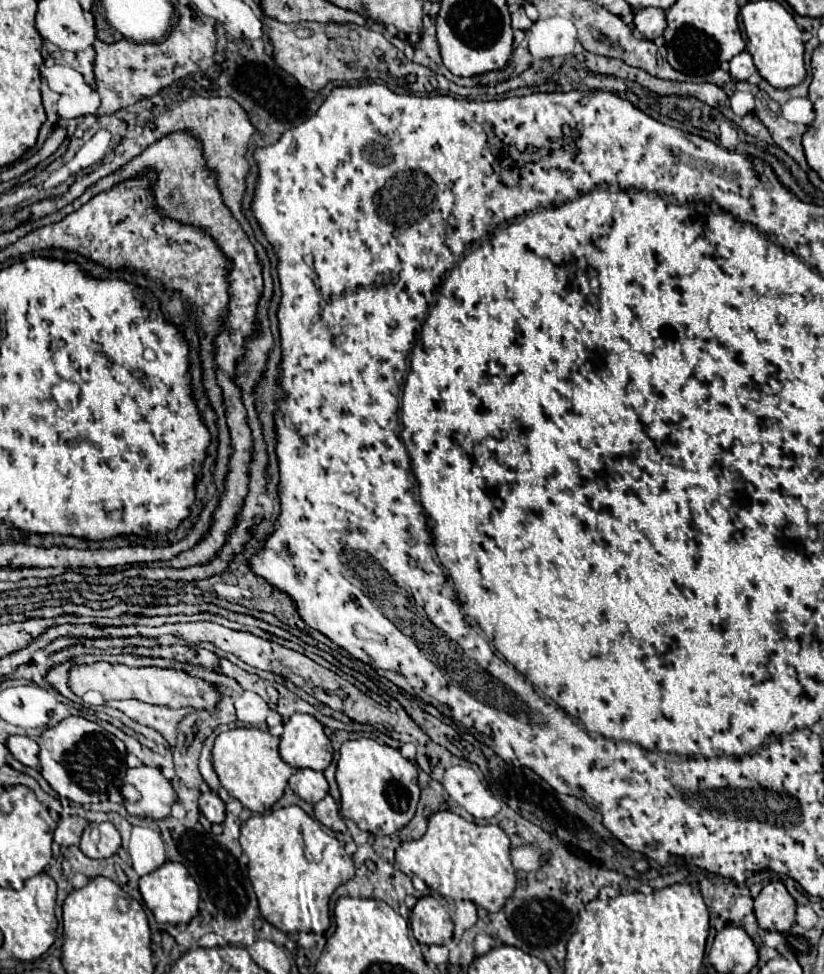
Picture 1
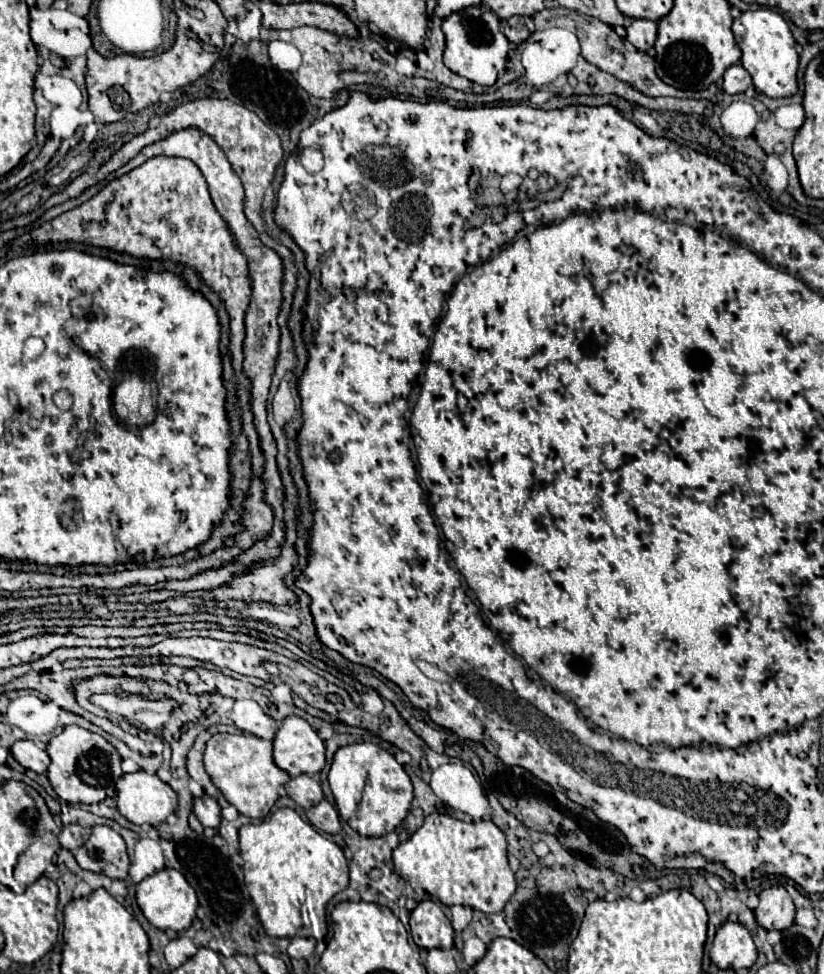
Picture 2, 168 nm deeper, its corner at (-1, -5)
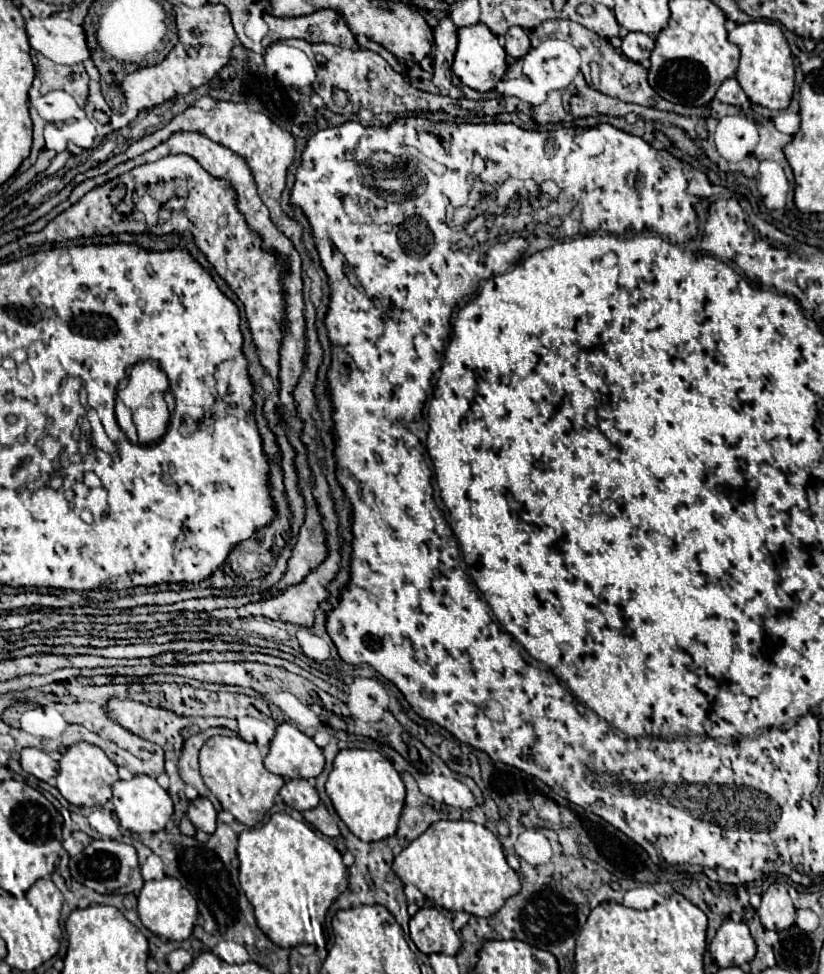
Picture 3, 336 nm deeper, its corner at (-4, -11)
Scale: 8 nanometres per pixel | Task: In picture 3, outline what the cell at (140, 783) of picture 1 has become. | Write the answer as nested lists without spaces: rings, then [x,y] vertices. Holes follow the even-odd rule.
[[[134,776],[132,780],[118,780],[112,786],[112,802],[114,802],[114,812],[118,816],[118,822],[122,828],[136,832],[136,834],[152,834],[158,830],[164,830],[168,820],[172,818],[172,800],[168,792],[150,776]]]

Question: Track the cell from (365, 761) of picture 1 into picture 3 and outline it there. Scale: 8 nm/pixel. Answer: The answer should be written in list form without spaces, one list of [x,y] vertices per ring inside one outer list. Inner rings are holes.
[[[340,750],[326,780],[326,794],[350,832],[364,842],[374,842],[396,832],[406,788],[392,762],[382,754],[374,750]]]

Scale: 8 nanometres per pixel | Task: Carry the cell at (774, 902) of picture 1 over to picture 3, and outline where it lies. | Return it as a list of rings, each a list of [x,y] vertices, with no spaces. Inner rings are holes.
[[[770,884],[770,888],[762,894],[758,916],[762,926],[768,930],[790,928],[796,918],[796,908],[788,896],[788,890],[780,884]]]

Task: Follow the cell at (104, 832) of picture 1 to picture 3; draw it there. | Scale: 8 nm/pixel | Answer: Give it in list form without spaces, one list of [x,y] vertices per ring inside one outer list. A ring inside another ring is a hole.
[[[92,840],[80,854],[70,858],[70,874],[76,882],[92,888],[98,894],[132,894],[144,884],[136,848],[116,840]]]

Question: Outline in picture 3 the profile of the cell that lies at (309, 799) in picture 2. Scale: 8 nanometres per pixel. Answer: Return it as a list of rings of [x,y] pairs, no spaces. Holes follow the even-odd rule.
[[[298,778],[298,780],[288,780],[282,788],[280,788],[280,796],[282,800],[298,810],[298,812],[304,812],[304,810],[312,810],[318,806],[320,798],[318,798],[318,792],[314,786],[310,786],[306,780]]]

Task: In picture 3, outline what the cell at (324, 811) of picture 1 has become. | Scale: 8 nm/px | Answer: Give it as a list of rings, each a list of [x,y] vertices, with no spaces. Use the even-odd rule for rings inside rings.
[[[318,804],[318,806],[312,808],[312,810],[306,810],[306,812],[304,812],[304,818],[306,818],[318,832],[322,832],[324,836],[330,836],[330,838],[340,836],[340,830],[338,830],[336,822],[332,820],[332,816],[328,814],[328,810],[326,810],[324,804]]]

